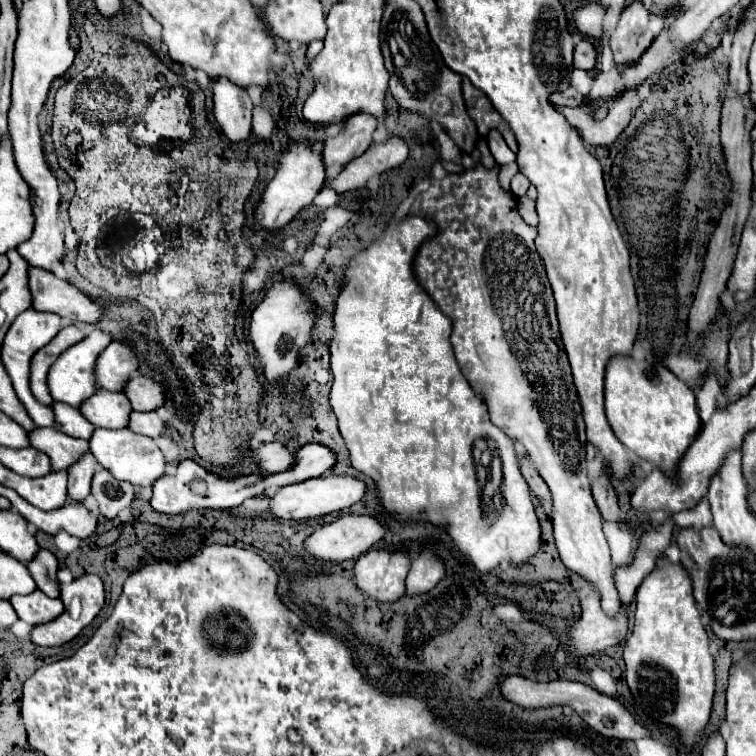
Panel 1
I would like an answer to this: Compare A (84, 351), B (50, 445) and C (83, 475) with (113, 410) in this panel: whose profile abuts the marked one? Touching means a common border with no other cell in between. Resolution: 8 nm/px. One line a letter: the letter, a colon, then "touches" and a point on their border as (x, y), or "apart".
A: touches (89, 397)
B: apart
C: apart

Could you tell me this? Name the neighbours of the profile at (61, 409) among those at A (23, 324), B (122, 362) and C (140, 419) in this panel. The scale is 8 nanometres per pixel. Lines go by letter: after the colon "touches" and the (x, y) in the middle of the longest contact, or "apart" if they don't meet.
A: touches (54, 415)
B: apart
C: apart

